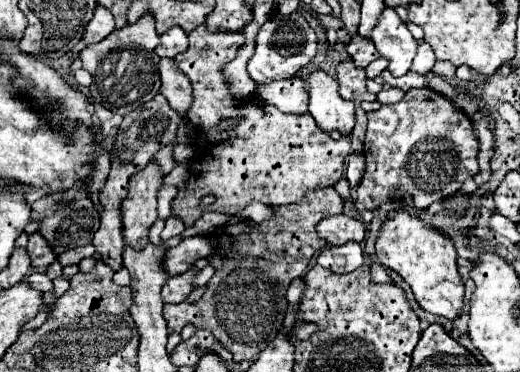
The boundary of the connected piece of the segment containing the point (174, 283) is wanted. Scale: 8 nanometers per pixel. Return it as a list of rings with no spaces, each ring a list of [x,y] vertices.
[[[189,268],[183,274],[171,276],[163,286],[163,302],[173,302],[173,304],[183,302],[187,294],[193,290],[193,280],[197,274],[199,274],[197,268]]]

